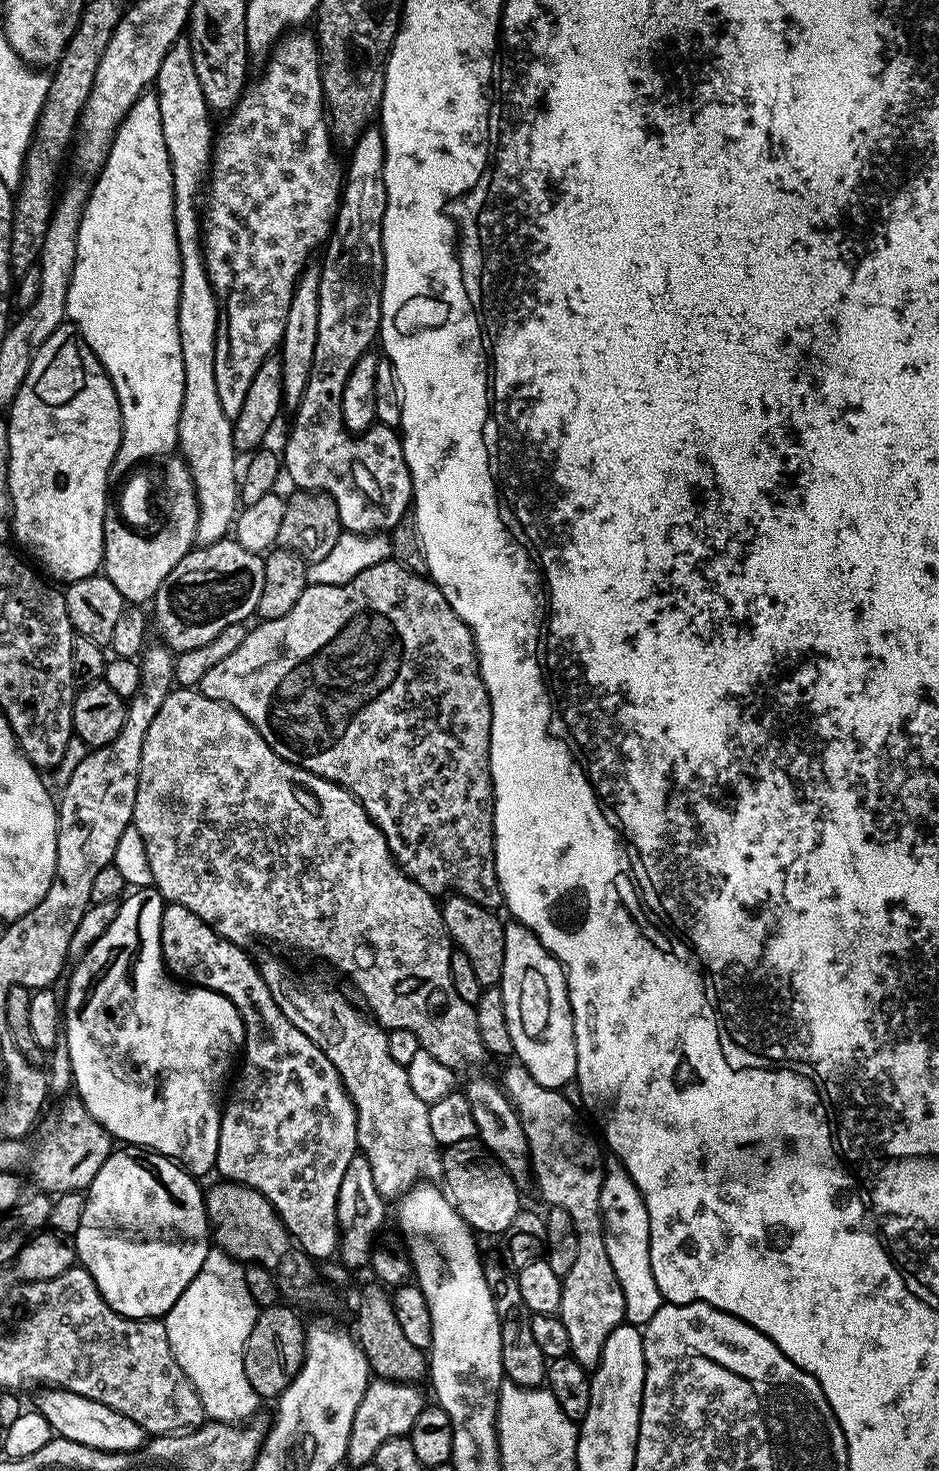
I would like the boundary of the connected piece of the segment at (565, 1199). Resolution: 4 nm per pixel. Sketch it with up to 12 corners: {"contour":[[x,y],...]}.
{"contour":[[502,1079],[534,1185],[566,1210],[578,1259],[558,1313],[592,1370],[624,1295],[606,1254],[602,1144],[563,1091]]}

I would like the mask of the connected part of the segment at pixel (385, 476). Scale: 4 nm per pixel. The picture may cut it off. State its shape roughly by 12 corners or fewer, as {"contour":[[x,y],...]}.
{"contour":[[384,131],[346,160],[318,343],[282,468],[340,527],[388,534],[414,500],[404,442],[344,426],[378,340]]}

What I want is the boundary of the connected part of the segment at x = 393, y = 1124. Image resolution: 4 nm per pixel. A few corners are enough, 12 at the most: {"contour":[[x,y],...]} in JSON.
{"contour":[[276,956],[278,1010],[334,1062],[392,1202],[439,1177],[429,1105],[387,1031]]}

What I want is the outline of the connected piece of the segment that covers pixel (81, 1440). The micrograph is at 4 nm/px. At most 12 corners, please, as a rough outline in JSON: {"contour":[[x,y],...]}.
{"contour":[[62,1388],[34,1404],[61,1440],[138,1452],[138,1422]]}

